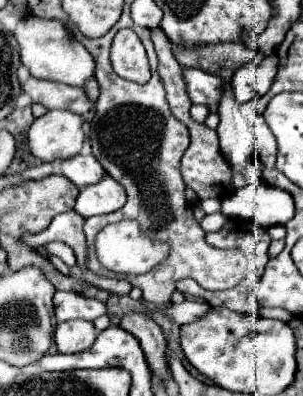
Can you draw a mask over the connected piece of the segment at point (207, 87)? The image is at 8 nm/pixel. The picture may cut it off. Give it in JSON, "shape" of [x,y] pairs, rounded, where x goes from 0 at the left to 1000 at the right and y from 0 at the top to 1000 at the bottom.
{"shape":[[[604,172],[604,202],[617,212],[617,237],[637,263],[677,263],[696,283],[716,278],[723,247],[736,237],[736,202],[650,172]]]}

